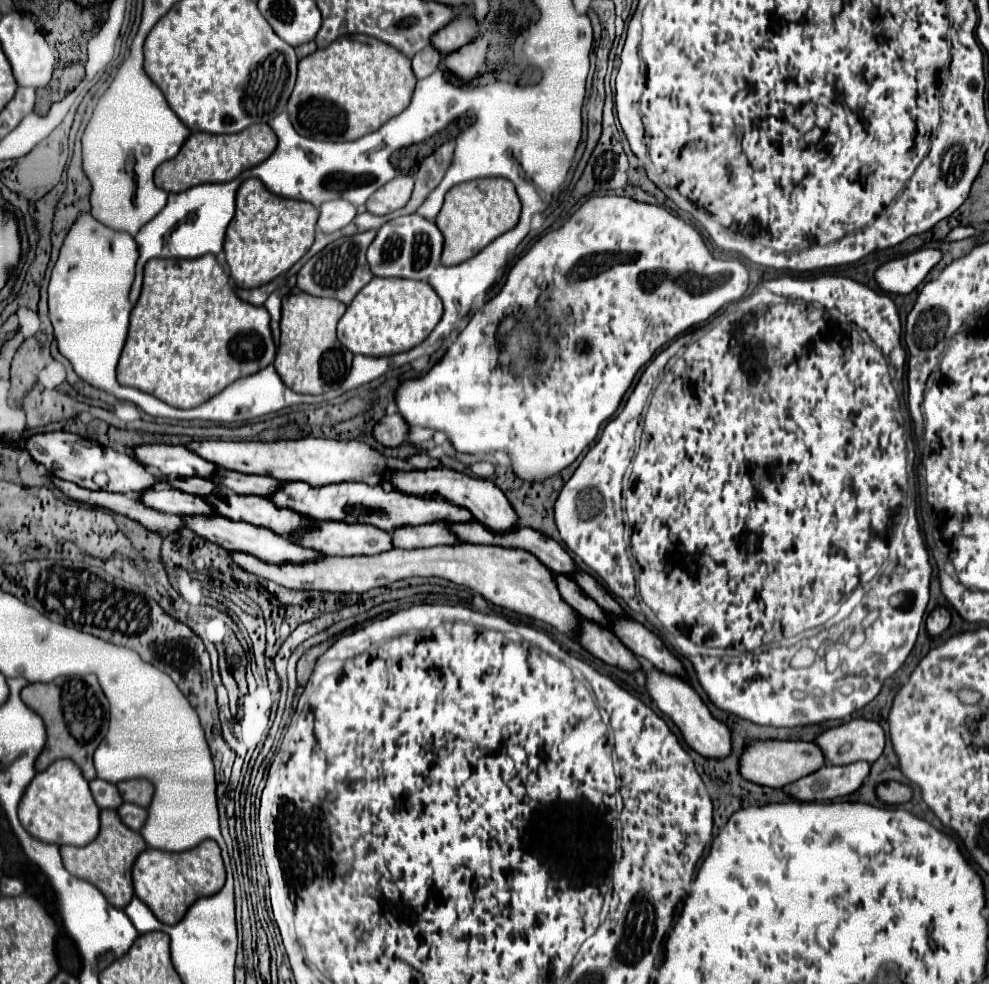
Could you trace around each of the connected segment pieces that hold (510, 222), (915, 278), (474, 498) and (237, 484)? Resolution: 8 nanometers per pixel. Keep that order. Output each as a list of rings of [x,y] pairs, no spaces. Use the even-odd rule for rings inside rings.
[[[490,177],[490,179],[466,181],[452,187],[446,193],[444,205],[436,217],[436,225],[444,235],[442,265],[452,267],[474,257],[496,237],[516,227],[518,219],[520,219],[520,199],[516,195],[514,185],[508,179]]]
[[[920,249],[916,253],[880,265],[874,273],[874,279],[878,287],[888,295],[908,295],[926,279],[928,271],[940,259],[940,249]]]
[[[428,469],[428,471],[392,471],[384,475],[384,481],[388,481],[392,487],[408,495],[440,497],[452,501],[454,505],[468,509],[474,515],[474,519],[482,523],[486,529],[490,529],[492,533],[510,533],[518,527],[518,515],[514,513],[506,495],[490,479],[470,477],[466,473],[450,471],[450,469]]]
[[[224,471],[224,475],[216,475],[216,479],[212,481],[220,483],[224,491],[232,491],[238,495],[258,495],[258,497],[272,497],[282,487],[278,479],[262,475],[244,475],[236,471]]]

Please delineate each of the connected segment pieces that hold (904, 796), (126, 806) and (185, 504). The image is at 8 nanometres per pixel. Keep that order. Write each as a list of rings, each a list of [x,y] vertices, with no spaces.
[[[888,781],[888,783],[878,785],[876,795],[878,795],[878,799],[882,799],[884,803],[900,805],[900,803],[906,803],[906,801],[912,799],[912,787],[902,785],[902,783],[898,783],[898,781]]]
[[[122,803],[118,807],[118,815],[120,819],[124,819],[124,823],[132,829],[132,831],[140,831],[142,825],[146,823],[146,817],[148,817],[148,811],[144,807],[138,807],[134,803]]]
[[[164,487],[164,491],[148,491],[148,495],[140,495],[140,499],[144,499],[148,507],[156,507],[158,511],[168,511],[174,515],[202,515],[202,517],[218,515],[216,509],[202,497],[172,487]]]

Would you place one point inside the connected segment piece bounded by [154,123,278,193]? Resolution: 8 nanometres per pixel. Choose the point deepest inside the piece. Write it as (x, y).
(205, 158)

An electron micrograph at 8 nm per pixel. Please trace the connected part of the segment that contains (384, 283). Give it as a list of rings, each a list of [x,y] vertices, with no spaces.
[[[374,277],[340,319],[338,339],[354,355],[396,355],[420,345],[440,323],[442,313],[442,301],[426,281]]]

